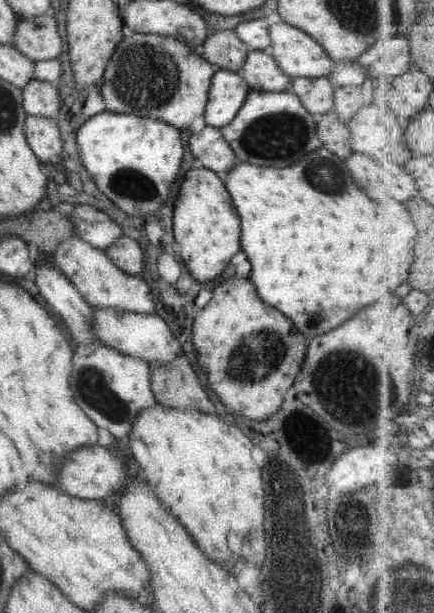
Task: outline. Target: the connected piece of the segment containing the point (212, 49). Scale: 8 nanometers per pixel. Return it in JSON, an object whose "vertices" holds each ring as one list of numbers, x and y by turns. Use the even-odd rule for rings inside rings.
{"vertices":[[231,29,207,35,200,56,203,56,215,72,220,69,239,72,249,51,250,47,242,43]]}

